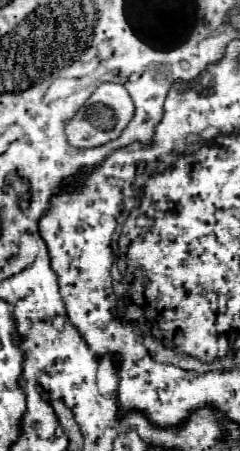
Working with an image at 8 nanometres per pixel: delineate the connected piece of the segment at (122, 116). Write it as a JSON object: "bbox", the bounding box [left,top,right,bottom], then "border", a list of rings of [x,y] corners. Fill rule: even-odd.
{"bbox":[66,84,134,148],"border":[[[100,84],[96,92],[80,108],[80,112],[68,122],[66,126],[68,142],[76,148],[96,148],[110,140],[116,140],[132,120],[132,114],[134,114],[134,104],[122,84]]]}

